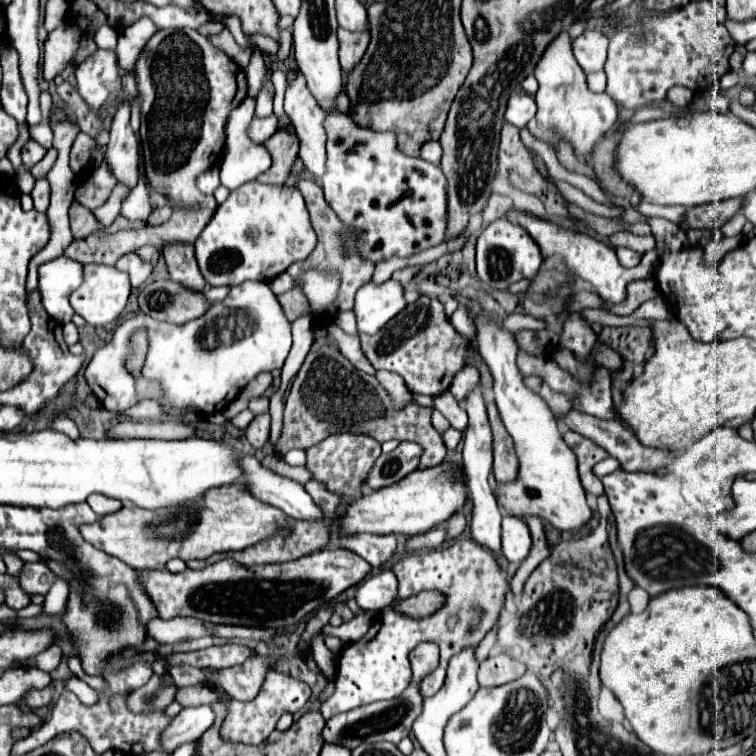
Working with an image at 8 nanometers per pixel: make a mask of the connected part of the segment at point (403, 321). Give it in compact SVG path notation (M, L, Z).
M426 299L426 305L408 305L400 311L384 331L364 337L360 335L360 345L368 361L376 369L394 371L404 377L408 389L412 393L422 395L440 395L446 391L456 375L464 365L470 365L470 347L472 343L466 337L460 337L454 327L450 325L444 307L438 299Z

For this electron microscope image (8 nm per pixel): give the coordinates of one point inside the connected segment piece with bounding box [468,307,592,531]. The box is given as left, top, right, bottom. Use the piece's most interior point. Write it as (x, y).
(547, 486)

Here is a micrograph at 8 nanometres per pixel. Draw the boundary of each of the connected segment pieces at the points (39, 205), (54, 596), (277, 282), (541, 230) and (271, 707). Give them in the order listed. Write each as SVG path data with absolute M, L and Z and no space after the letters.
M38 179L34 189L32 189L32 199L34 199L34 209L40 213L46 213L48 201L50 201L50 189L46 179Z
M63 579L56 580L50 587L46 601L44 601L44 613L56 615L64 611L64 603L68 601L68 583Z
M282 273L278 279L272 279L272 281L270 281L270 289L272 289L276 295L290 291L290 287L292 287L292 285L294 285L294 281L290 279L290 275L288 275L288 273Z
M510 209L508 215L506 215L510 221L522 225L530 235L532 239L538 243L540 251L544 257L550 257L554 253L560 253L564 255L564 263L566 267L578 277L578 279L584 279L588 283L594 285L596 293L604 299L604 301L612 301L612 303L618 303L618 301L624 301L626 297L626 285L629 282L638 279L647 279L653 275L654 268L658 265L660 258L664 251L662 249L655 249L645 253L642 256L640 263L631 269L626 269L618 263L618 257L616 257L616 251L596 239L592 239L590 235L582 235L582 233L572 233L564 227L558 227L550 221L544 221L544 219L538 219L538 217L532 217L528 213L522 213L522 211L516 211L516 209Z
M270 669L266 673L266 681L264 685L260 687L260 693L252 699L252 701L238 701L238 699L232 699L228 701L228 715L220 727L220 735L224 741L232 741L232 743L246 743L246 745L260 745L268 739L268 735L274 731L276 727L276 721L280 719L282 713L296 713L300 711L310 699L310 687L292 677L292 675L286 675L286 673L280 673L280 671L274 671Z

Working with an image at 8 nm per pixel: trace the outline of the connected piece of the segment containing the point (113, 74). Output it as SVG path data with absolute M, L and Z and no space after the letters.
M98 49L92 57L88 57L84 63L76 67L76 81L78 81L78 93L84 99L84 103L98 111L100 105L108 97L108 83L116 81L120 77L118 65L116 65L116 53Z

